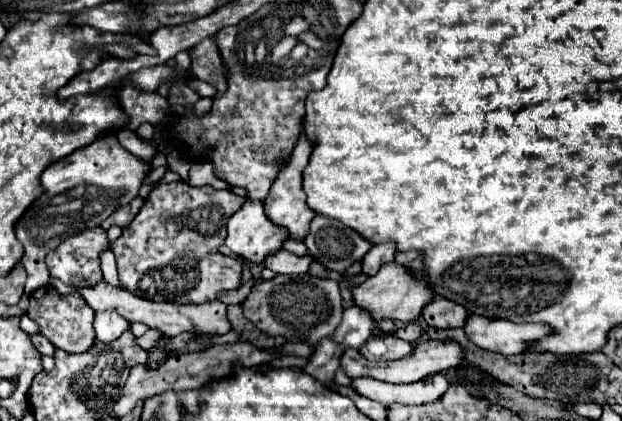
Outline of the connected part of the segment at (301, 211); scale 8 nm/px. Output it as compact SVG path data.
M301 133L301 137L295 143L295 149L287 161L287 165L281 169L277 181L273 183L269 197L265 199L265 213L269 213L271 221L277 221L279 225L287 225L289 233L293 233L291 239L305 239L305 233L309 233L309 223L315 217L313 209L307 207L305 203L305 193L301 189L301 173L309 161L309 155L313 151L313 143L307 139L305 133Z

